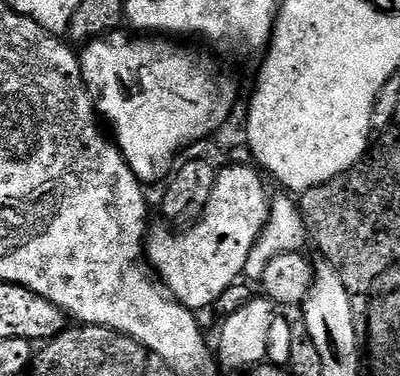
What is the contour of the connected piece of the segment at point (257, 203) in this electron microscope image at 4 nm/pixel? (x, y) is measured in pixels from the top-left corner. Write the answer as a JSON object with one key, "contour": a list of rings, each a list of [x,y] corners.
{"contour":[[[229,163],[226,169],[222,168],[218,172],[215,191],[211,191],[211,203],[207,203],[205,214],[200,221],[180,231],[173,231],[177,233],[154,232],[148,238],[148,264],[155,270],[161,284],[166,285],[174,297],[189,309],[202,311],[201,309],[207,308],[208,305],[209,308],[216,306],[219,295],[223,295],[227,287],[238,284],[239,278],[244,274],[247,255],[251,255],[251,247],[255,247],[263,227],[269,222],[271,193],[265,190],[264,180],[266,181],[266,178],[252,164]]]}

